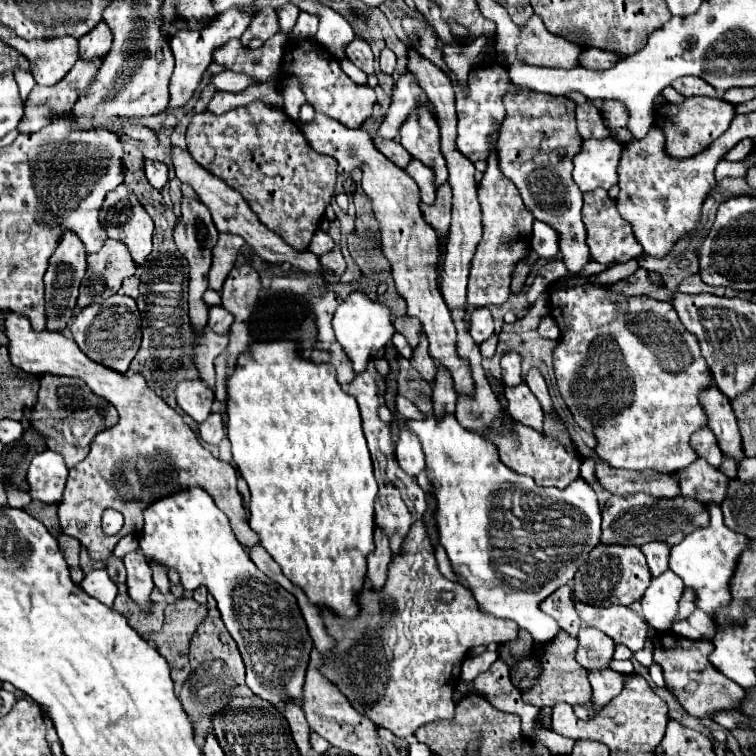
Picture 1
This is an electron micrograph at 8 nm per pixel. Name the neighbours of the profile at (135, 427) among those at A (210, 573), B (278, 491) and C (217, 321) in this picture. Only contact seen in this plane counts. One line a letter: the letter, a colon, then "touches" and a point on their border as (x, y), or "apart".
A: touches (213, 502)
B: touches (252, 528)
C: apart

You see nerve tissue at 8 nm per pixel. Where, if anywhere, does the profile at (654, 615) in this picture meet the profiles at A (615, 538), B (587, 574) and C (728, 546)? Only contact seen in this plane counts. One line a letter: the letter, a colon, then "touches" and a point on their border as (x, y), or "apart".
A: apart
B: touches (646, 588)
C: touches (677, 576)

